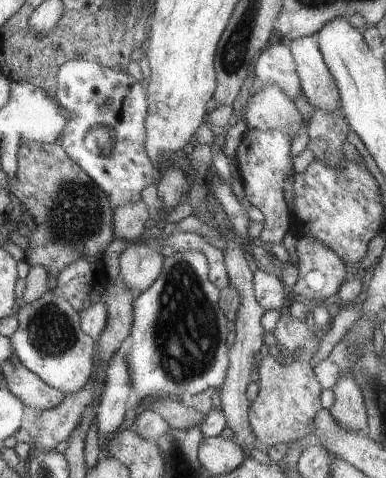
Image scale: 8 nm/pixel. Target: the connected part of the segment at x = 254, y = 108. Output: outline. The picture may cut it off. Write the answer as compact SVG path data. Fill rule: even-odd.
M272 83L252 93L245 119L249 129L284 129L292 139L302 129L303 122L292 97Z

